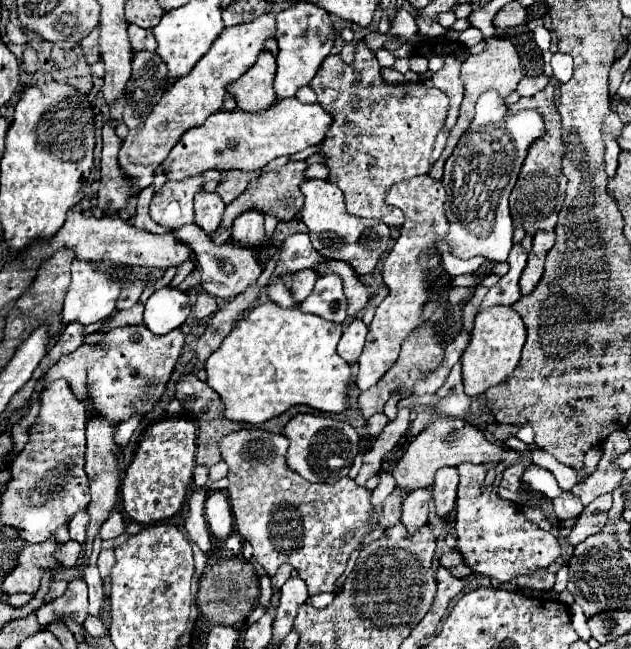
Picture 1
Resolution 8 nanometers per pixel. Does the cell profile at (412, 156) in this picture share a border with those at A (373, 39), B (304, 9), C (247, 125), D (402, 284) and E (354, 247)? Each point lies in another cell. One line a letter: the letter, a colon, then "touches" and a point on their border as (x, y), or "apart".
A: touches (368, 46)
B: touches (318, 70)
C: touches (331, 119)
D: touches (395, 205)
E: touches (352, 214)

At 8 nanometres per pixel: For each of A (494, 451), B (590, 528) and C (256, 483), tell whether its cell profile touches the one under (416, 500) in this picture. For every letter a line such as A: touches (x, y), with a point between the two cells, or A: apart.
A: touches (415, 489)
B: apart
C: touches (401, 506)

